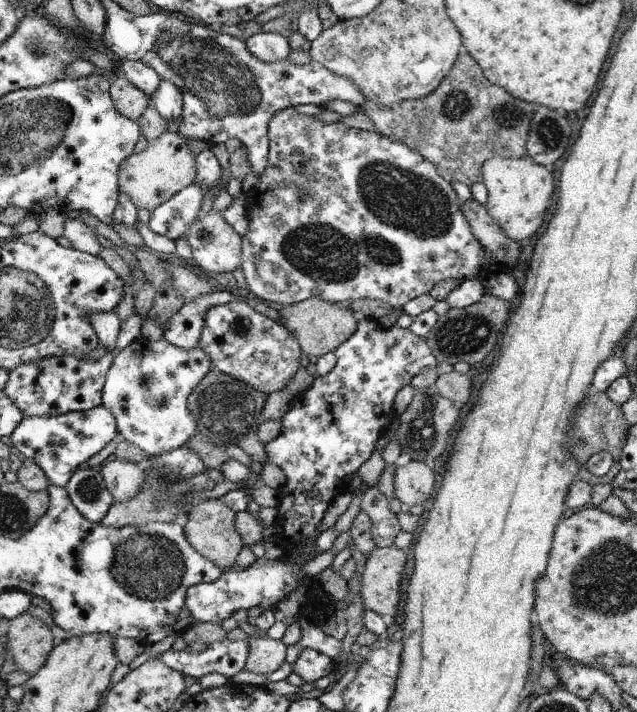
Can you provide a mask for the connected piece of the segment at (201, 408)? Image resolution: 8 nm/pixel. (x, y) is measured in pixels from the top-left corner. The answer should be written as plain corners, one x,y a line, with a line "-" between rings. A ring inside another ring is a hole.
210,370
202,380
193,387
188,397
187,407
194,417
197,432
208,437
210,442
220,447
235,444
241,447
254,462
268,463
265,446
258,441
258,425
262,424
261,412
267,399
267,394
257,391
227,374

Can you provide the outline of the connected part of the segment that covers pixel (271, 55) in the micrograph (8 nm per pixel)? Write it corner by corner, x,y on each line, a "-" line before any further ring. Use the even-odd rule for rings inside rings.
277,33
253,34
245,43
256,58
267,63
286,61
292,51
289,39

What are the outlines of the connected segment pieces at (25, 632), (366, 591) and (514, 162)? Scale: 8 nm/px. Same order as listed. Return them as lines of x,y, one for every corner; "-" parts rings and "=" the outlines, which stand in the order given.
22,613
9,621
10,628
6,634
9,648
6,653
13,656
18,671
29,675
38,673
55,647
51,628
30,613
=
392,546
375,547
362,568
360,595
366,610
396,616
407,552
=
528,154
517,159
492,157
484,162
481,173
487,188
485,207
488,214
511,241
526,242
544,224
544,216
554,194
552,174
545,166
536,164

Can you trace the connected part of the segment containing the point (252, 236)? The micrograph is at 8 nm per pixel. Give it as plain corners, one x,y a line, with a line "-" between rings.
290,107
278,111
269,122
269,155
268,166
261,174
257,187
263,190
259,195
253,195
249,206
248,232
242,237
242,264
246,282
252,294
266,302
282,304
283,307
302,302
310,297
318,297
336,303
350,304
362,299
378,299
387,302
390,308
403,307
406,302
428,294
434,285
442,281
458,281
464,279
481,279
486,276
496,262
492,253
480,244
472,234
470,225
461,211
462,202
452,184
440,176
435,164
427,161
419,152
410,150
404,143
388,138
385,134
365,131
344,125
344,122
326,124
317,120
314,115
297,112

